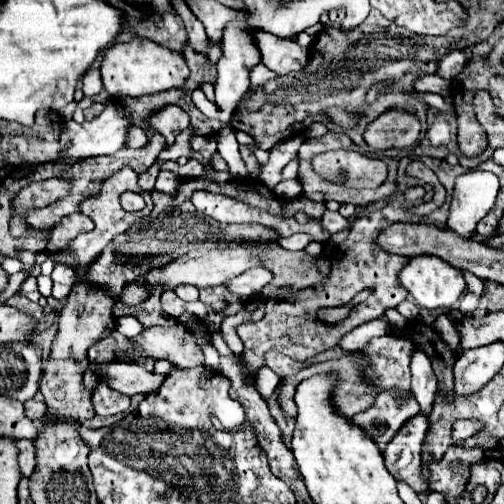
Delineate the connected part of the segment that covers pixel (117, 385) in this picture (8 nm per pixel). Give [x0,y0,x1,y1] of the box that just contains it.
[97,363,163,395]

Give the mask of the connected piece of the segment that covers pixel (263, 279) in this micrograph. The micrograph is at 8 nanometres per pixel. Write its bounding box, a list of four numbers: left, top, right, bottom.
[227,267,271,297]

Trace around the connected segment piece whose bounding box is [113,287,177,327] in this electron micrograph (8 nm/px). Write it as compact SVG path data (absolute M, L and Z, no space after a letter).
M154 287L151 297L149 297L143 305L139 305L139 307L125 307L125 305L121 305L119 301L115 301L115 305L113 305L113 315L119 317L121 313L141 313L141 315L137 315L137 319L139 319L141 325L145 325L145 327L173 327L177 324L176 320L169 315L165 315L160 305L160 296L165 291L163 287Z

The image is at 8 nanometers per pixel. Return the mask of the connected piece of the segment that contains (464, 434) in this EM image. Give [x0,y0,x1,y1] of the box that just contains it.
[453,421,483,441]

